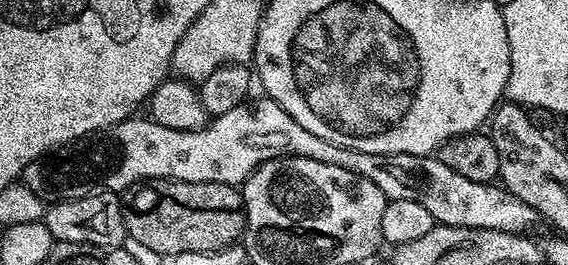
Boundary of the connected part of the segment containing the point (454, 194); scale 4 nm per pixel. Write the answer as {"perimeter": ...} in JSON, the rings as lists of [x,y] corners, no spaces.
{"perimeter":[[[270,98],[262,99],[252,99],[250,102],[238,104],[233,110],[214,117],[204,128],[197,130],[169,130],[169,126],[161,126],[150,118],[125,119],[120,124],[113,124],[101,132],[92,132],[90,136],[82,136],[74,144],[64,144],[62,148],[56,148],[46,156],[29,162],[29,166],[25,166],[23,171],[21,183],[29,186],[29,190],[33,190],[33,194],[37,194],[45,202],[81,198],[100,190],[122,193],[131,185],[144,180],[217,182],[239,186],[265,162],[277,160],[282,155],[304,156],[313,158],[317,162],[329,162],[333,166],[341,166],[341,170],[349,170],[361,178],[369,178],[369,182],[378,186],[388,200],[405,198],[408,202],[418,202],[420,206],[425,206],[425,210],[429,210],[429,214],[433,214],[436,224],[527,234],[532,231],[530,228],[535,223],[540,223],[539,212],[533,210],[533,206],[521,202],[521,198],[517,198],[495,182],[490,184],[469,182],[469,178],[457,174],[457,170],[449,170],[449,166],[445,166],[445,162],[441,162],[438,155],[389,154],[386,156],[365,154],[363,150],[349,150],[345,146],[325,142],[325,138],[317,138],[317,134],[309,134],[305,126],[297,126],[297,122],[293,122],[293,118],[285,114],[285,110],[277,101]]]}

